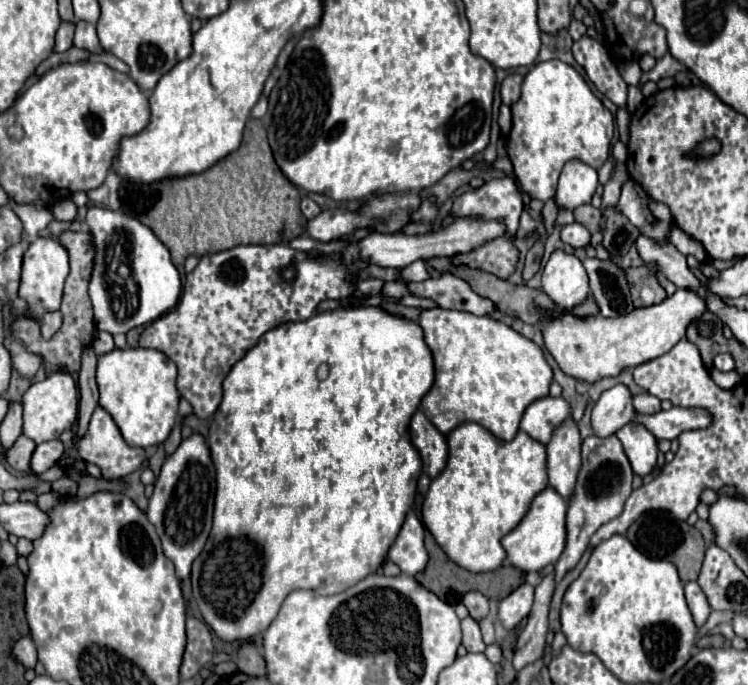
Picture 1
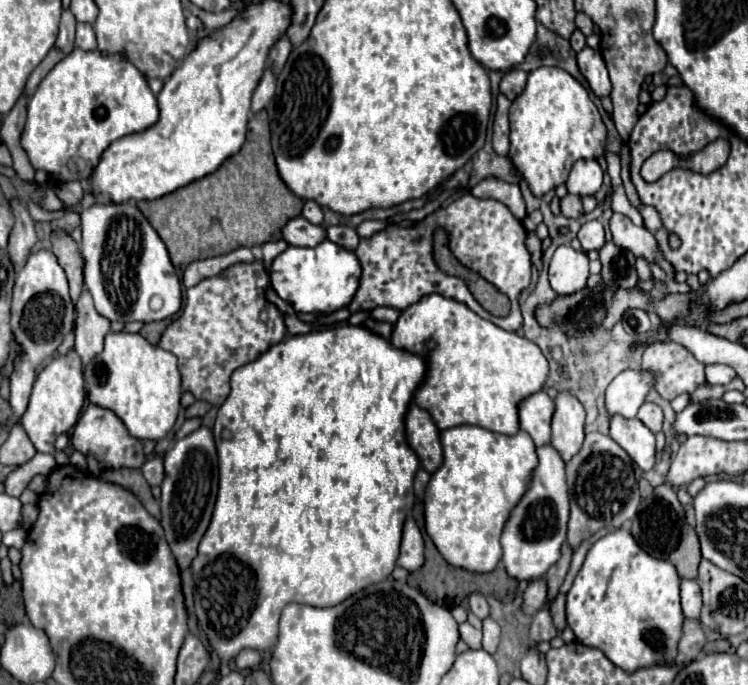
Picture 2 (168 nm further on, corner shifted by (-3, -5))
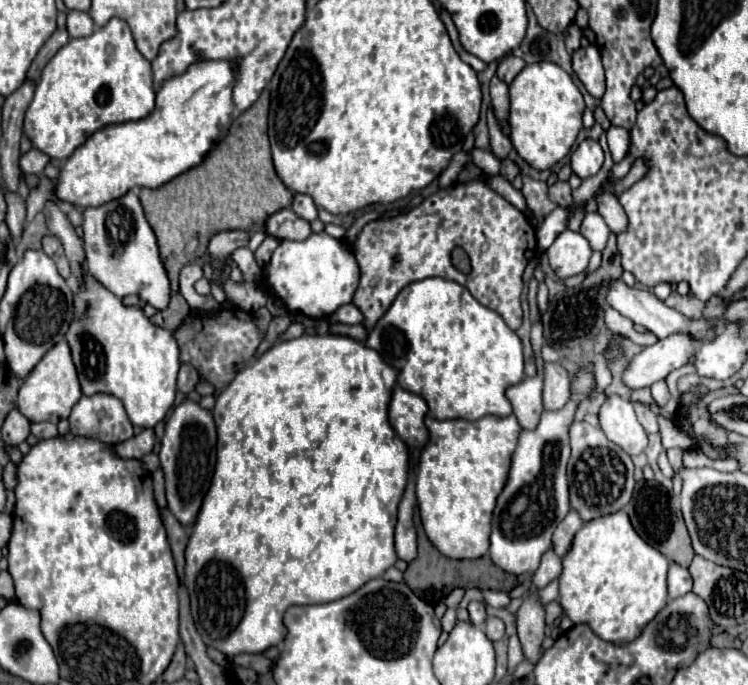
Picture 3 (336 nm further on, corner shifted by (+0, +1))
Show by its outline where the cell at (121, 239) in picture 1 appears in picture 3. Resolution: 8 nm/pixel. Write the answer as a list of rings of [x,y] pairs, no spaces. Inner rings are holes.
[[[129,190],[125,196],[111,200],[107,204],[101,204],[97,208],[85,208],[83,210],[83,242],[85,242],[85,256],[87,256],[87,272],[109,292],[113,292],[117,298],[125,296],[139,296],[139,300],[151,304],[157,310],[165,310],[171,300],[171,286],[167,278],[167,270],[159,256],[159,246],[153,228],[145,220],[139,196],[135,190]]]

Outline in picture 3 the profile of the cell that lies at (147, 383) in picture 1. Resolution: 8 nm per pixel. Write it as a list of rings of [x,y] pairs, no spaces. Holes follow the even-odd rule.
[[[87,278],[87,284],[79,292],[81,302],[87,306],[87,312],[71,322],[67,330],[67,342],[73,352],[73,362],[77,366],[81,392],[85,396],[93,394],[113,394],[121,398],[125,412],[133,426],[155,428],[171,410],[177,392],[177,372],[179,372],[179,348],[173,340],[173,332],[157,328],[149,318],[135,306],[123,306],[117,296],[105,290],[101,284]]]

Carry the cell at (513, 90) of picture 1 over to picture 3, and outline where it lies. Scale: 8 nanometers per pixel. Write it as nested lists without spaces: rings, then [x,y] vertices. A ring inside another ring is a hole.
[[[509,54],[509,56],[505,56],[505,58],[499,62],[497,76],[499,76],[499,80],[503,80],[505,84],[511,84],[513,78],[523,70],[523,66],[525,66],[525,62],[523,62],[521,58]]]

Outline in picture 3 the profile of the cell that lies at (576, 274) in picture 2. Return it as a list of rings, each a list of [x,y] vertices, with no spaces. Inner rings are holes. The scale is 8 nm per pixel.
[[[565,230],[557,236],[557,240],[547,248],[547,258],[551,268],[559,278],[571,278],[575,274],[581,274],[591,258],[589,242],[579,234]]]

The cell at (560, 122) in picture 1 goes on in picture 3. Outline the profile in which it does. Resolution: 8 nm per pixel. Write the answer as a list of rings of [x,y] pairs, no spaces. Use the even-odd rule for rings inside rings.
[[[553,62],[527,64],[509,86],[511,94],[511,144],[535,170],[549,170],[563,160],[583,128],[585,100],[571,76]]]

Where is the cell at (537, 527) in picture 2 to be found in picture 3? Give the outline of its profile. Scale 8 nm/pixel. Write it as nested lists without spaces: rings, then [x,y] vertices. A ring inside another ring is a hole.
[[[581,370],[571,380],[571,402],[557,412],[543,412],[535,430],[521,430],[519,444],[513,454],[509,480],[497,498],[497,506],[491,522],[491,546],[489,554],[493,562],[509,574],[533,574],[539,568],[541,556],[551,548],[551,536],[557,524],[571,510],[569,484],[567,484],[567,460],[569,460],[569,426],[577,402],[589,392],[593,384],[591,370]]]

